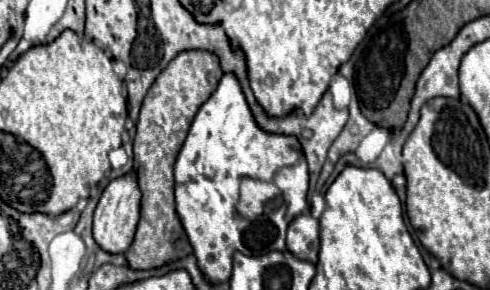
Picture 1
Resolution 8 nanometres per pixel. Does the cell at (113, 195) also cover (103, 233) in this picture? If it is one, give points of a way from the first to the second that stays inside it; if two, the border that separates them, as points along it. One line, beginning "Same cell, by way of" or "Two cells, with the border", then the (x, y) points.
Same cell, by way of (108, 233)

